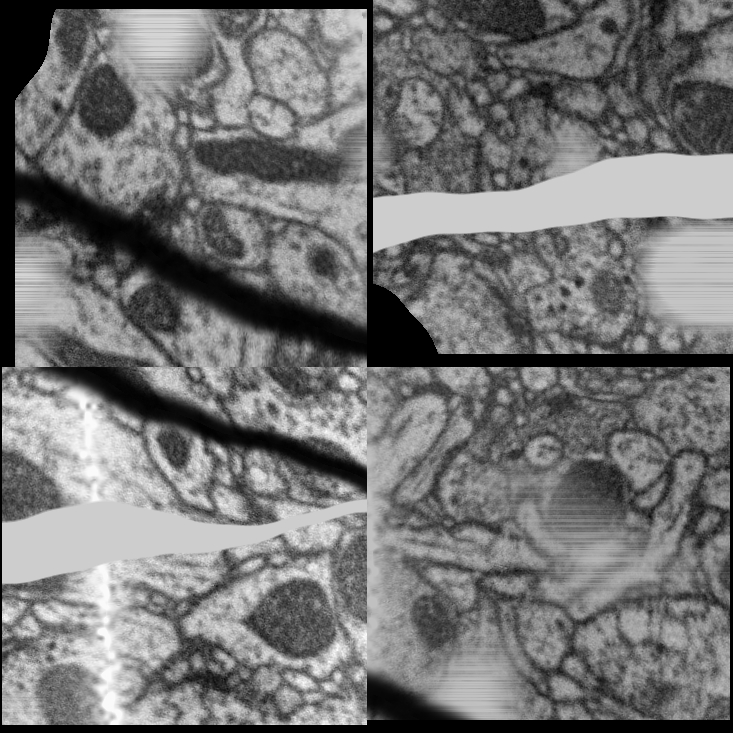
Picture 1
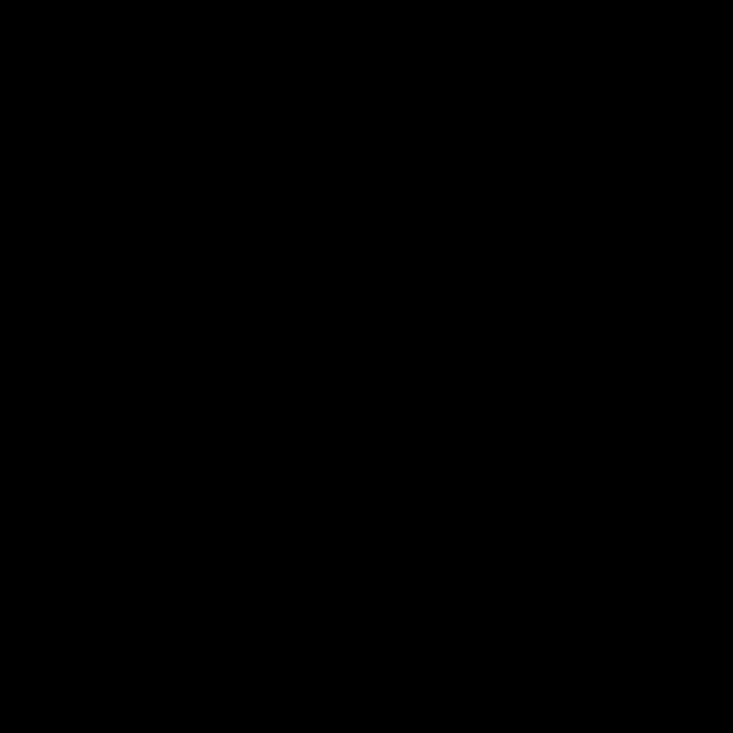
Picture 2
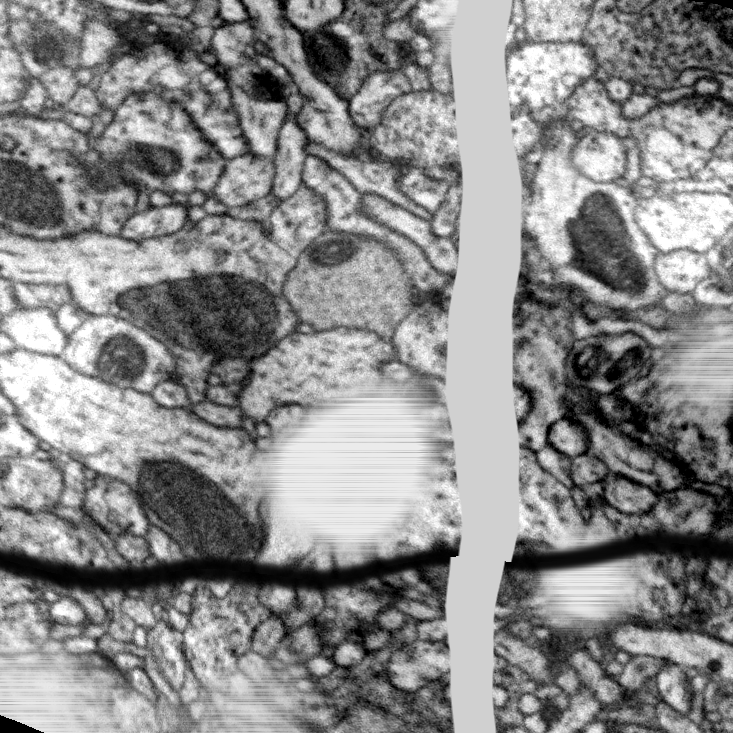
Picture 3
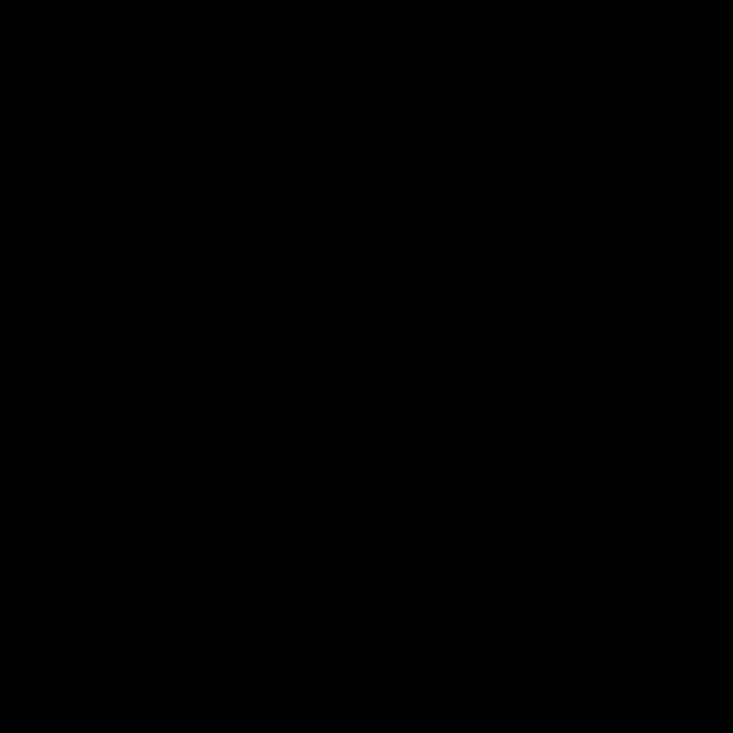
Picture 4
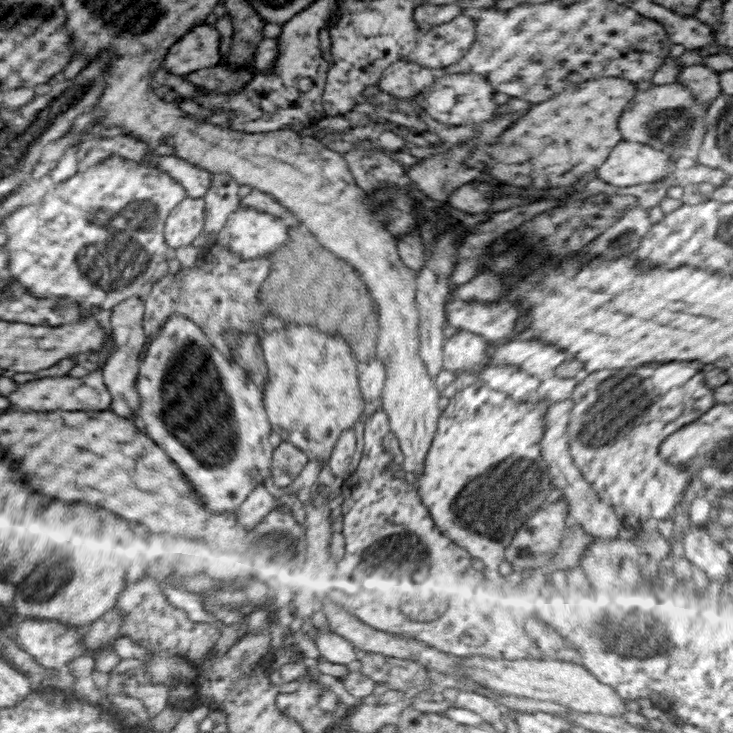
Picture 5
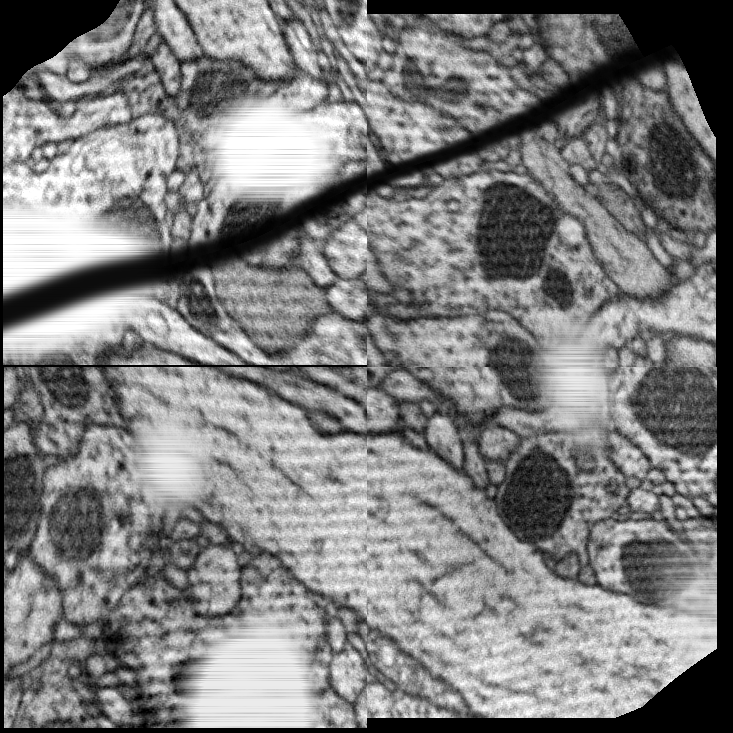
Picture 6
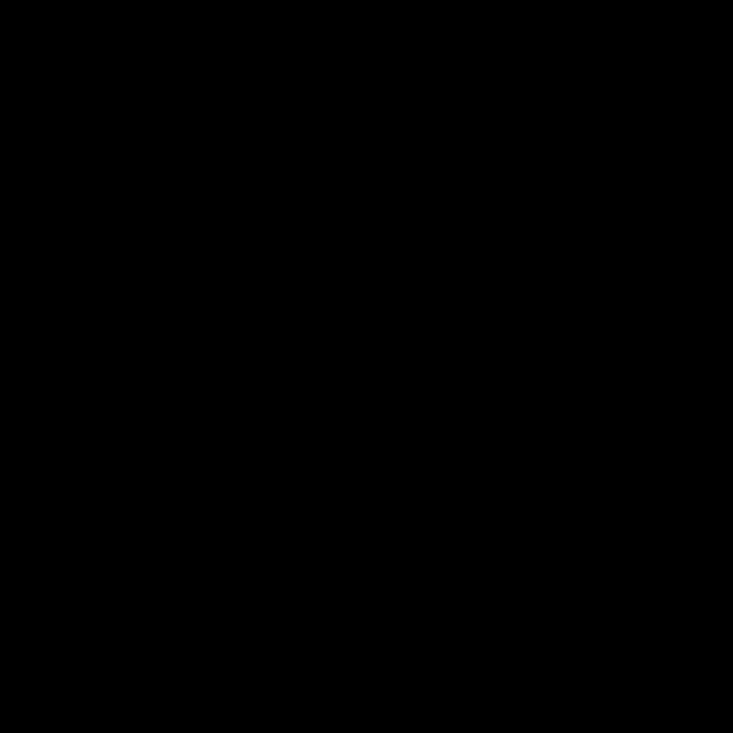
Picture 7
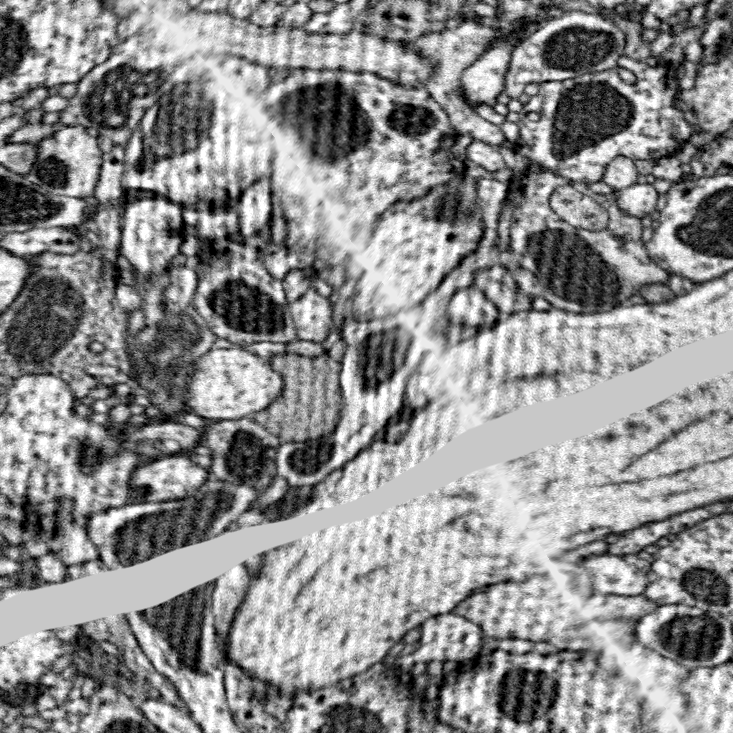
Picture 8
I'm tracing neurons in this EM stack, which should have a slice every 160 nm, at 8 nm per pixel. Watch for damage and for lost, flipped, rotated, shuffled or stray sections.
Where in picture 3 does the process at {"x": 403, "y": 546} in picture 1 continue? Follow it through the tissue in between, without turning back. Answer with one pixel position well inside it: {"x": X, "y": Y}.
{"x": 324, "y": 117}

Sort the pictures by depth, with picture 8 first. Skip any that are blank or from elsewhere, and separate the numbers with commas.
8, 6, 5, 3, 1

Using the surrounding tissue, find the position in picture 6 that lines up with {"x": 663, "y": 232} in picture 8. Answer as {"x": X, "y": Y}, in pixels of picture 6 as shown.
{"x": 614, "y": 530}

